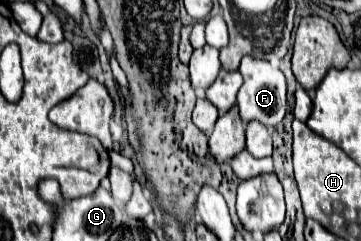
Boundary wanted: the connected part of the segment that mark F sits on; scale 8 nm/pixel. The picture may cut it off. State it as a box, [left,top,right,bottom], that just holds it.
[237,56,287,130]

